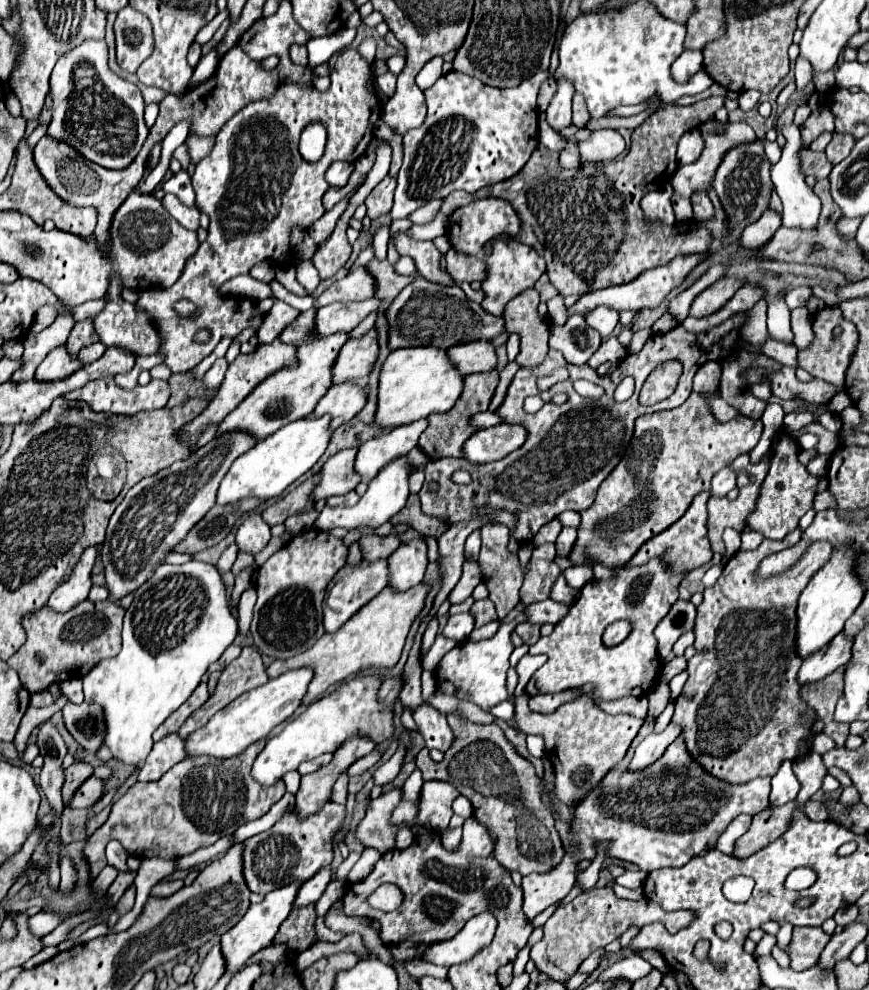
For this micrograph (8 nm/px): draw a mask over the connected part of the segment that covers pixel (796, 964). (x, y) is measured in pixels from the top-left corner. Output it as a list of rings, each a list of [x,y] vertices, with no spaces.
[[[794,927],[792,939],[786,947],[790,967],[794,971],[810,969],[814,963],[818,963],[822,947],[826,947],[828,941],[830,937],[824,931],[820,931],[820,927]]]

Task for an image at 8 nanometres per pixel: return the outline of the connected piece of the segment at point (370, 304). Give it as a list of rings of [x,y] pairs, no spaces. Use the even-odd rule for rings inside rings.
[[[368,299],[360,303],[330,303],[316,311],[314,335],[326,337],[338,331],[352,331],[368,313],[376,311],[378,299]]]

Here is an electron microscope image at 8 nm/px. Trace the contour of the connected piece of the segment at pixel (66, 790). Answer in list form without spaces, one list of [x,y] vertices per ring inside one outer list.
[[[76,761],[66,769],[66,783],[62,787],[62,797],[64,797],[64,807],[70,807],[70,799],[78,791],[78,787],[92,775],[92,765],[84,761]]]

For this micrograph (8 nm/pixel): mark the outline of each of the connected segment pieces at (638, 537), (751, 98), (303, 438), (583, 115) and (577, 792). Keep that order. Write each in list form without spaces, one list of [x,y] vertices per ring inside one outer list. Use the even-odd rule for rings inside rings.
[[[692,393],[678,409],[640,415],[626,455],[610,477],[602,481],[594,505],[582,511],[578,541],[570,559],[584,565],[588,555],[606,567],[626,565],[642,543],[676,523],[686,513],[692,499],[710,489],[716,471],[730,465],[738,455],[750,453],[760,435],[762,423],[746,417],[716,423],[706,405],[706,397],[698,393]],[[754,425],[760,429],[754,429]],[[642,503],[646,503],[644,509],[650,513],[642,513]]]
[[[748,90],[740,93],[739,98],[737,99],[739,108],[743,111],[748,111],[754,108],[758,103],[761,97],[761,93],[756,90]]]
[[[330,415],[298,419],[280,427],[276,433],[258,441],[250,451],[246,451],[234,461],[234,465],[230,467],[228,475],[222,481],[222,487],[218,489],[216,503],[236,503],[246,497],[274,499],[282,495],[286,487],[290,487],[306,471],[310,471],[314,463],[324,455],[330,437],[332,437]]]
[[[574,95],[574,117],[572,117],[572,123],[576,127],[584,127],[590,119],[590,113],[588,113],[588,107],[586,107],[586,101],[582,95]]]
[[[520,695],[514,699],[514,717],[508,721],[510,727],[518,729],[520,733],[536,733],[536,735],[542,735],[544,741],[546,741],[546,755],[556,771],[556,795],[562,803],[566,803],[570,807],[570,813],[574,809],[574,803],[578,803],[578,799],[582,799],[582,795],[586,795],[590,789],[594,789],[602,777],[618,763],[624,759],[632,739],[636,737],[638,729],[642,727],[642,719],[634,717],[634,715],[608,715],[604,711],[600,711],[588,695],[576,699],[574,703],[566,703],[562,705],[556,713],[552,715],[542,715],[542,713],[534,713],[528,709],[528,695]]]

